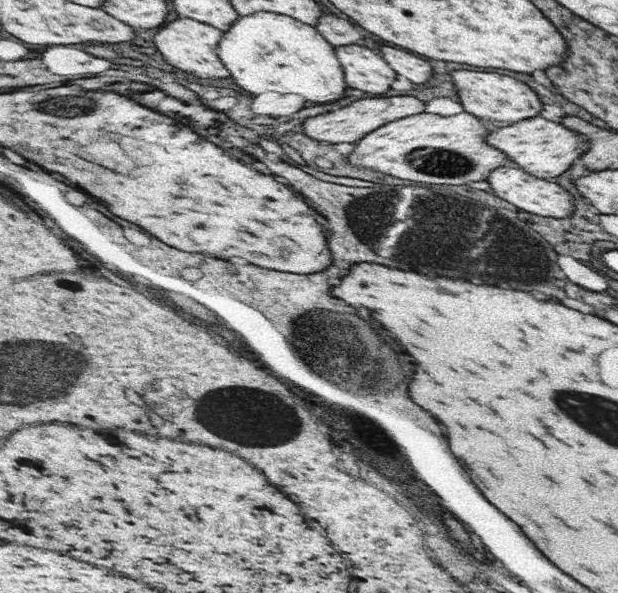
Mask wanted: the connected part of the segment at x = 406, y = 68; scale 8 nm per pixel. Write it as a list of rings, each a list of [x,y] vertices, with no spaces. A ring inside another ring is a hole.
[[[381,46],[379,50],[383,52],[383,56],[387,56],[387,60],[391,60],[391,68],[395,68],[395,72],[399,72],[415,84],[423,84],[433,76],[431,64],[427,60],[421,60],[409,52],[395,50],[389,46]]]

